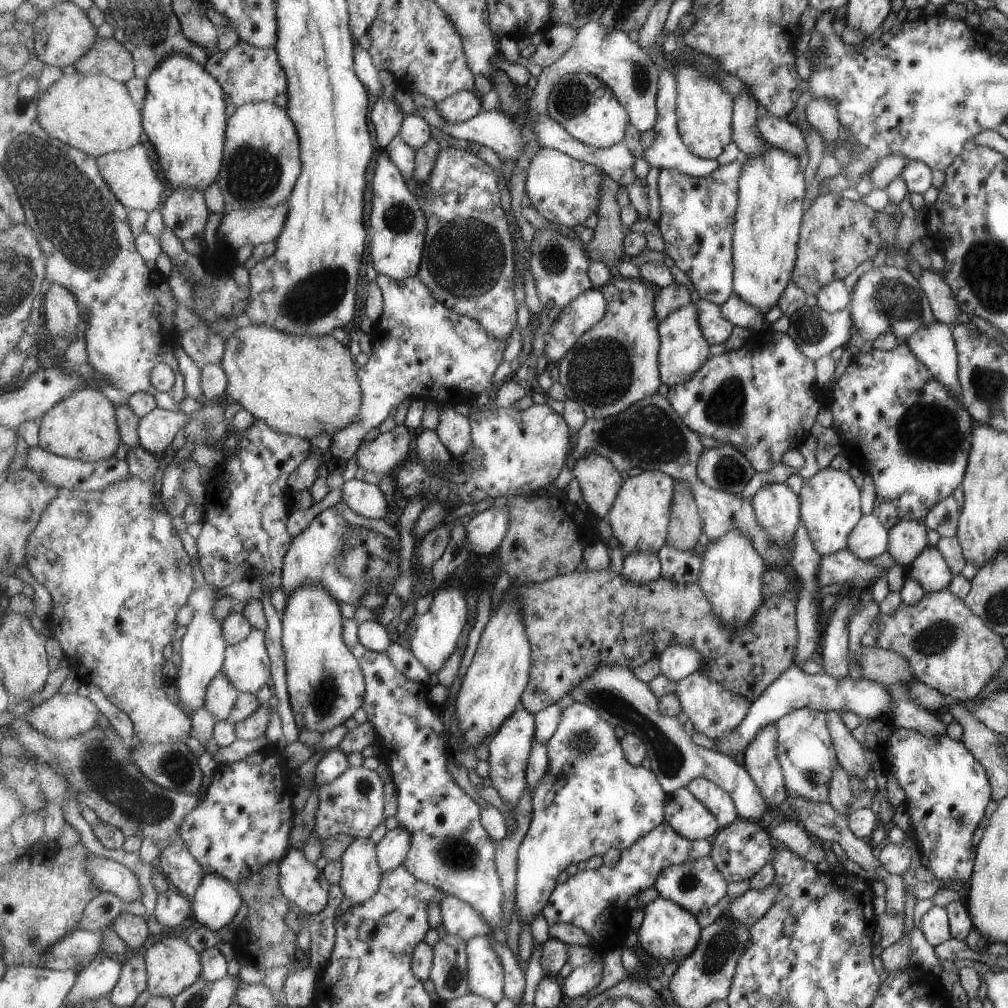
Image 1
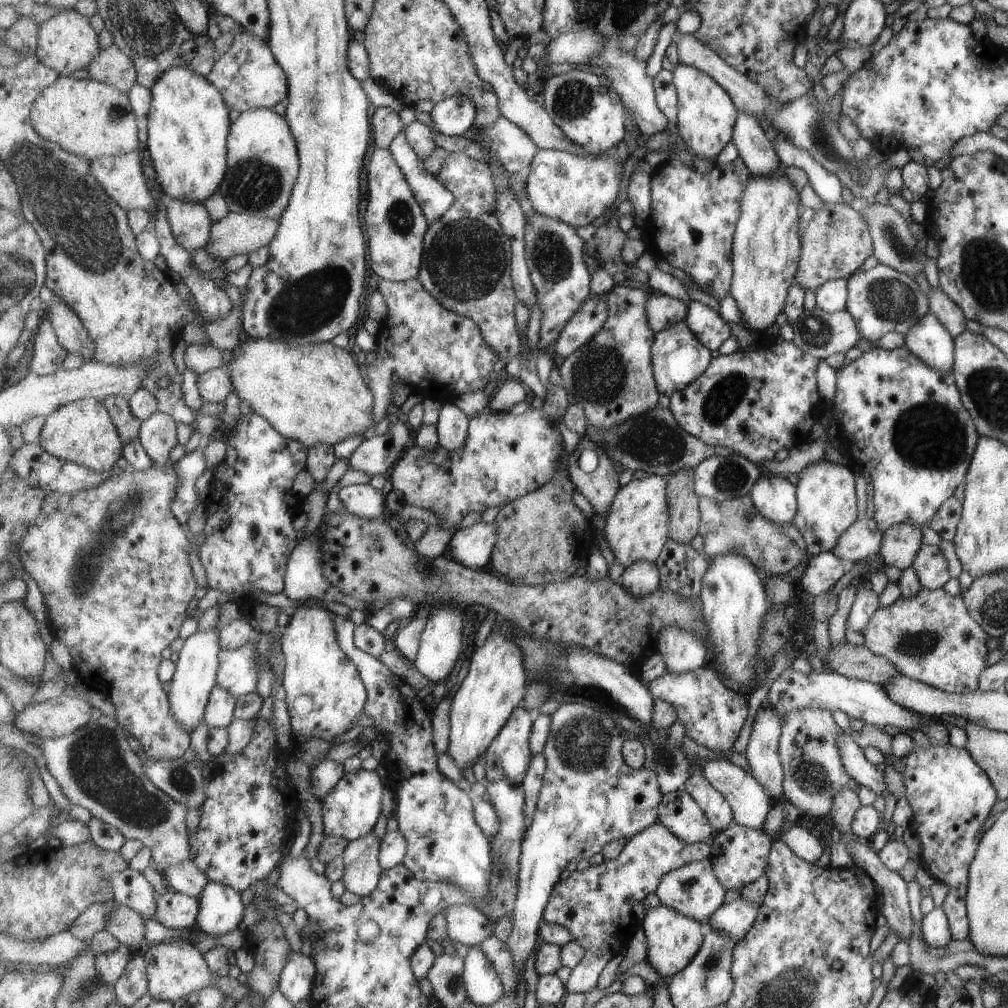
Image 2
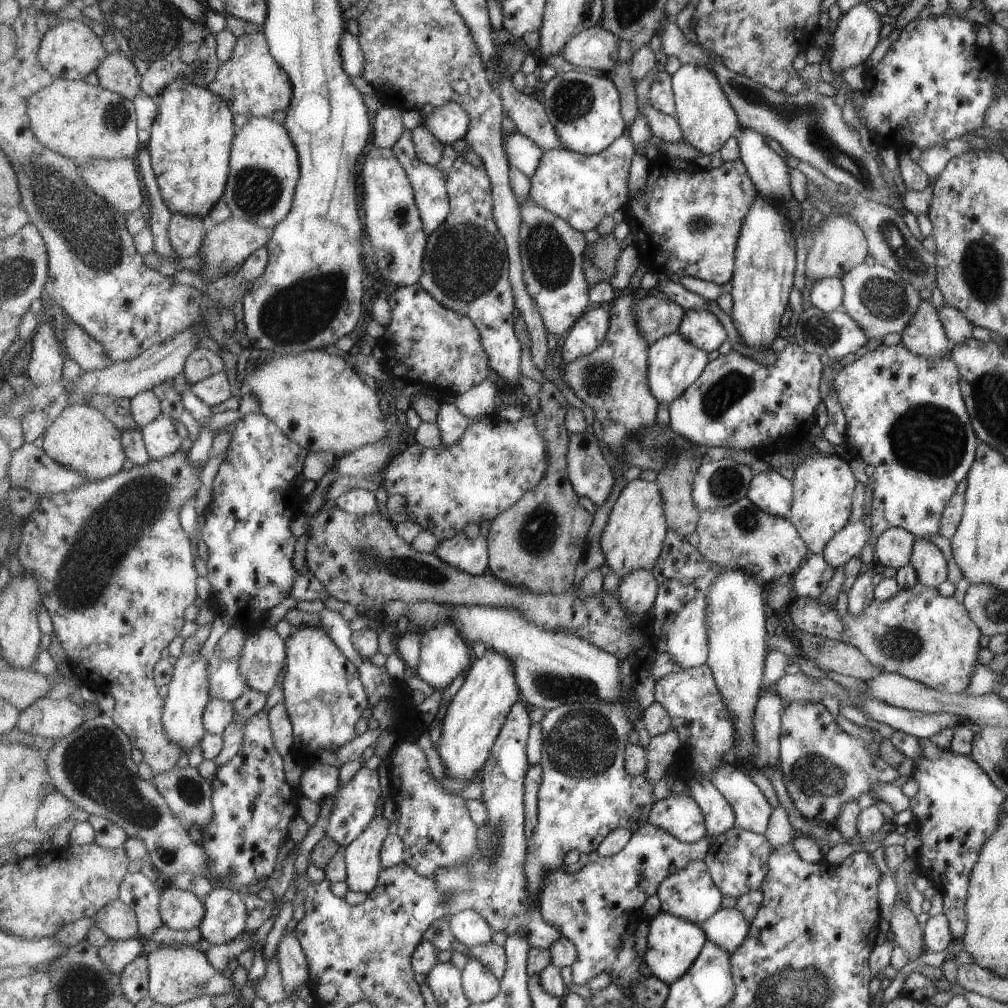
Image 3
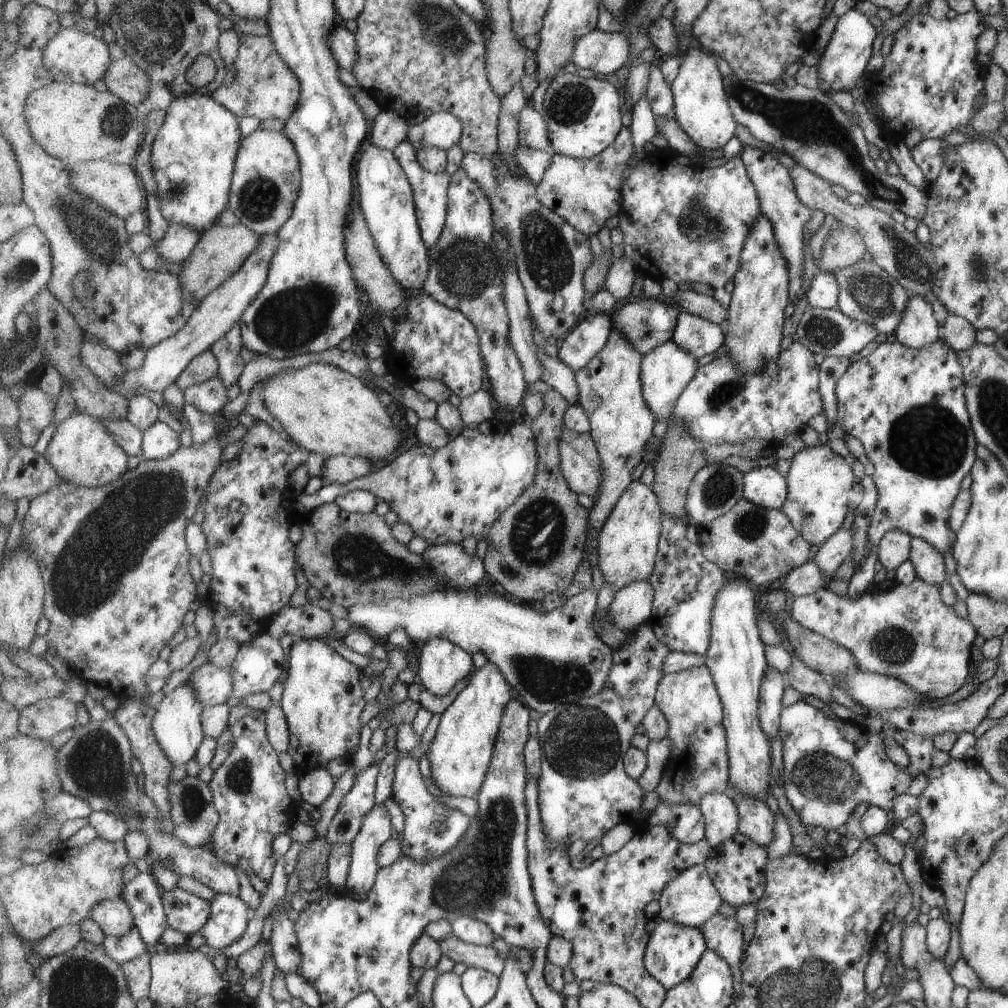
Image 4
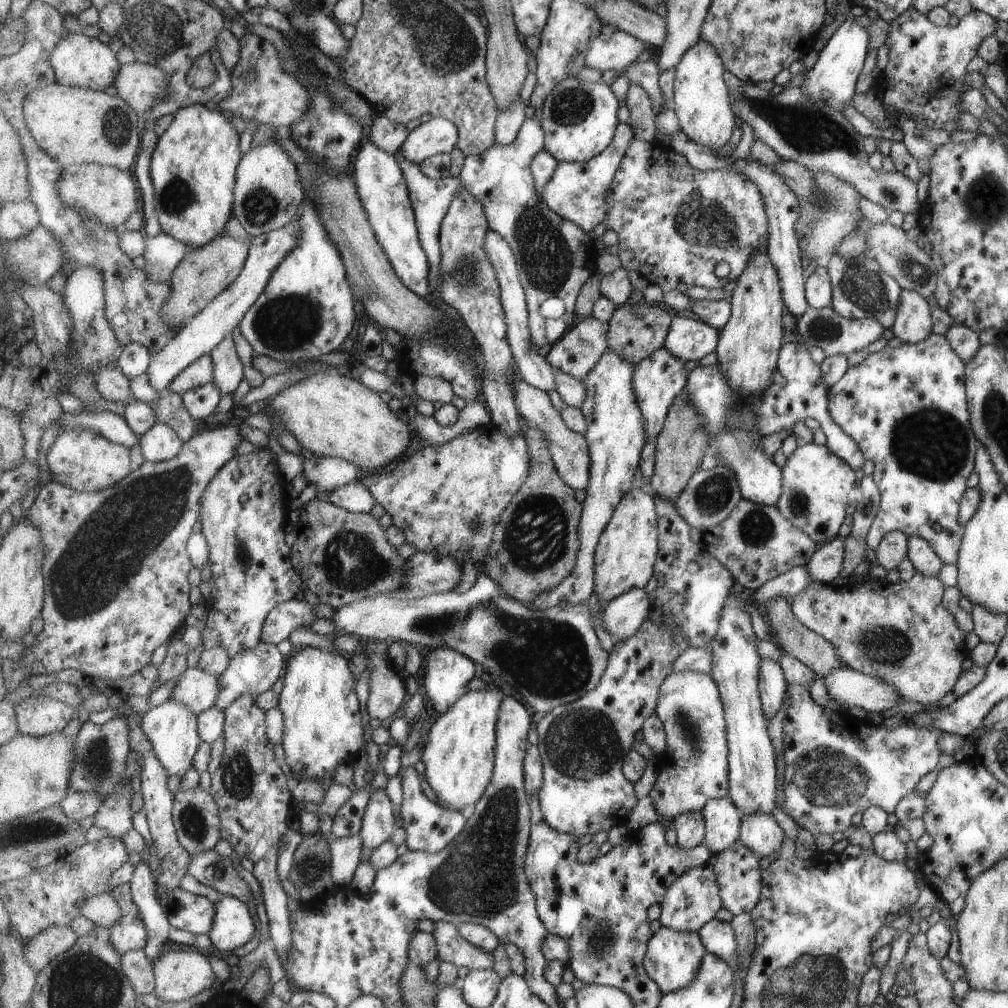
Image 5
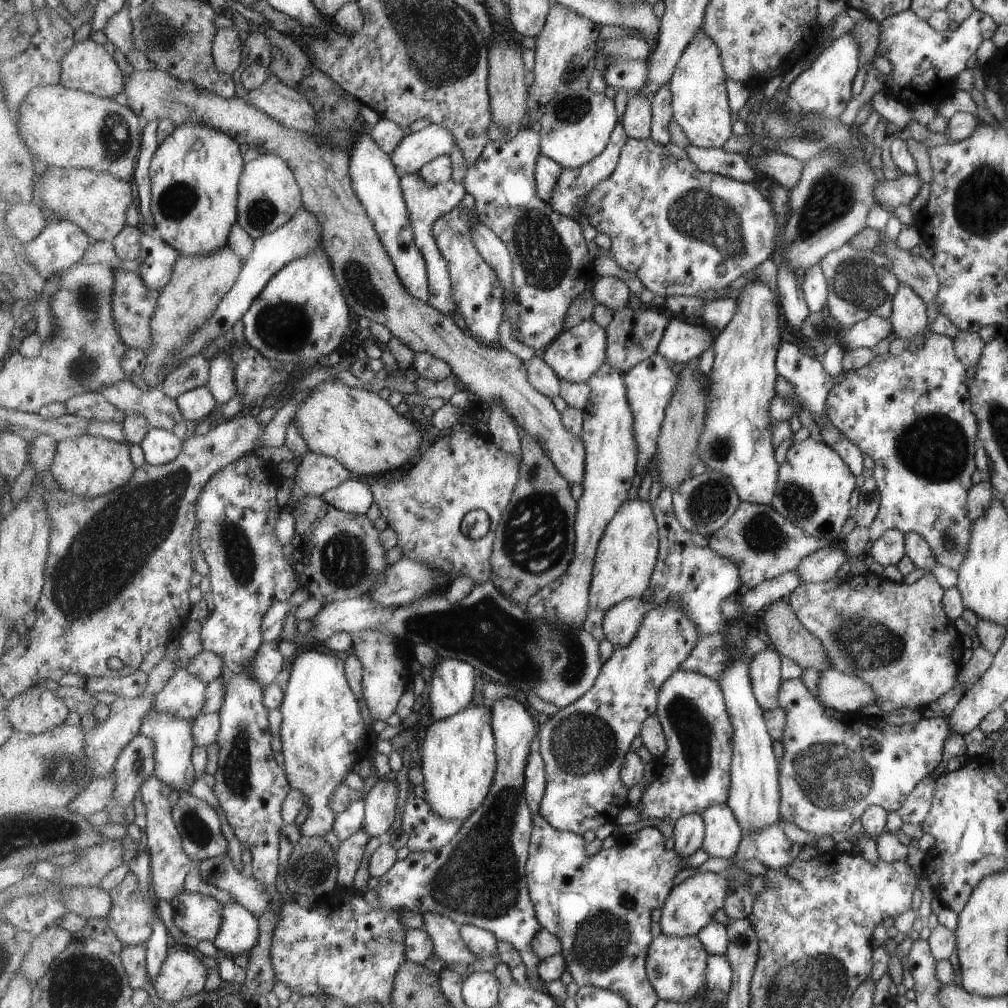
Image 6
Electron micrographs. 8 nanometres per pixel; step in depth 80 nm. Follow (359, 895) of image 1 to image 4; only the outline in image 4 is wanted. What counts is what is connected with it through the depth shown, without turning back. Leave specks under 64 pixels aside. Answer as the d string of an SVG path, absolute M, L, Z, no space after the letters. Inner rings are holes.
M377 804L351 844L351 867L345 887L348 893L366 894L374 888L379 875L379 850L393 835L391 814L385 804Z

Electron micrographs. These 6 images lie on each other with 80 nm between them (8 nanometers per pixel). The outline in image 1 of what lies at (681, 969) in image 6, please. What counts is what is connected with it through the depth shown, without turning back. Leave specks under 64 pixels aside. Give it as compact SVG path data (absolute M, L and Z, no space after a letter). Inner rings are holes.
M662 895L647 904L643 913L643 921L635 937L640 946L649 956L658 959L663 965L668 962L676 962L679 968L680 964L698 948L702 940L703 926L697 922L697 915Z

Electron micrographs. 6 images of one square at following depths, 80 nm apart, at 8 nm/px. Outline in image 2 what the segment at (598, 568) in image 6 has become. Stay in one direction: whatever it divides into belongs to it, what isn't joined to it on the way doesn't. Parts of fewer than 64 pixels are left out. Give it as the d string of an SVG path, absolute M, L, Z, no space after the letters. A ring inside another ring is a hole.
M649 475L644 479L633 479L622 486L611 505L603 529L611 552L623 568L637 561L655 563L670 539L669 483L661 475Z

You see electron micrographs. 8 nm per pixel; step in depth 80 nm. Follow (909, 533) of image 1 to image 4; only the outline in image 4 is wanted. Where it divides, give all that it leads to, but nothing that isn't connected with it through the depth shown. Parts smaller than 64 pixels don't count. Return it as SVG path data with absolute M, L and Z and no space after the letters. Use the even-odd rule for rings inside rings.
M892 529L883 534L878 543L877 558L882 568L887 570L898 569L910 557L910 542L912 537L901 530Z

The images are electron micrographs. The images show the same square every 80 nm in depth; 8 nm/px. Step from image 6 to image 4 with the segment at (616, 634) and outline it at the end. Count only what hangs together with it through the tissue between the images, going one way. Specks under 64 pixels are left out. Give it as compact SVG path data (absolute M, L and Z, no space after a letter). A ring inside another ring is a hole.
M637 580L615 592L611 606L611 618L621 630L634 633L651 619L655 586L649 580Z

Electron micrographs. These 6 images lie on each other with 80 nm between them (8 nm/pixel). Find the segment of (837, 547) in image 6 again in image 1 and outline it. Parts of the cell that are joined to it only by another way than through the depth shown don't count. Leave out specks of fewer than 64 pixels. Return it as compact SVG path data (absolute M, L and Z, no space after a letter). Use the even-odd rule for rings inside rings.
M873 514L863 515L846 538L846 549L867 561L886 551L889 530Z

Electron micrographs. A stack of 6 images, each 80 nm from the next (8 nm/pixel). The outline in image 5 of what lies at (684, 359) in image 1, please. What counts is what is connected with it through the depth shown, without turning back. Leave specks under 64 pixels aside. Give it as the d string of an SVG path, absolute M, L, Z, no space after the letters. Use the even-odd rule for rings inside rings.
M665 346L640 361L635 367L635 392L637 392L637 400L641 404L645 422L647 422L647 439L649 438L649 440L658 439L661 435L675 398L678 398L679 394L686 389L690 372L687 370L687 374L685 374L685 363L683 358L675 356Z

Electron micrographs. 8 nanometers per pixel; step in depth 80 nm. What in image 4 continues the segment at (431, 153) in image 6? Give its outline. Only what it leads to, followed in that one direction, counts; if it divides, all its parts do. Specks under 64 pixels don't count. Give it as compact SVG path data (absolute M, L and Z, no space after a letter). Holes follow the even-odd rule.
M443 110L433 113L420 124L411 126L406 140L413 142L416 150L421 150L423 146L437 146L447 151L460 143L464 128L459 116Z

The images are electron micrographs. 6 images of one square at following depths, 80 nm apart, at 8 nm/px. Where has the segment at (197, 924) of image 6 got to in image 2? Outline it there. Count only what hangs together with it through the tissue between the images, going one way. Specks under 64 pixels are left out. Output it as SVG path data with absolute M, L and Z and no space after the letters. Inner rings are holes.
M169 888L158 898L156 920L165 927L196 928L199 913L200 900L194 896Z

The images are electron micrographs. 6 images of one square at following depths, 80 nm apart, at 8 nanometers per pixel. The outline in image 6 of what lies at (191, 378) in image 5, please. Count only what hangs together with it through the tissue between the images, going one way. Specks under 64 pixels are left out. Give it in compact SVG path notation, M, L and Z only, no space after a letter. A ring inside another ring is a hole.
M205 353L196 354L173 369L161 384L161 390L171 398L178 399L191 389L207 384L211 363Z

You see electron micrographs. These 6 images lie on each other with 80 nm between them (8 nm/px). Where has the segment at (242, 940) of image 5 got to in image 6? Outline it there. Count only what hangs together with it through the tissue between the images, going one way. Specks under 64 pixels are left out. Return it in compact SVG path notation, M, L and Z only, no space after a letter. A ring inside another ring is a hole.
M241 903L224 905L221 930L213 942L218 952L233 958L239 954L249 954L261 934L257 917Z

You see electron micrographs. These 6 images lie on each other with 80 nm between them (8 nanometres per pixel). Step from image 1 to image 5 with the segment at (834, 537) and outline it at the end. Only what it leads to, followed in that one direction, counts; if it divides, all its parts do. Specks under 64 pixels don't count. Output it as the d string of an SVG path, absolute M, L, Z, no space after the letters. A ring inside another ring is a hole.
M801 444L786 458L783 466L783 494L779 494L775 507L798 530L807 534L811 542L820 546L825 540L837 536L837 528L847 514L847 492L853 484L853 468L839 459L826 445Z

